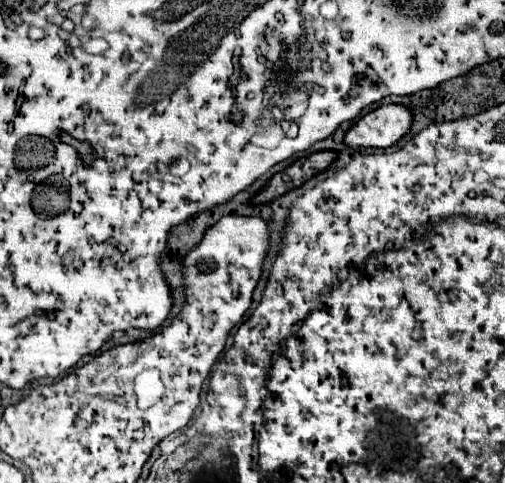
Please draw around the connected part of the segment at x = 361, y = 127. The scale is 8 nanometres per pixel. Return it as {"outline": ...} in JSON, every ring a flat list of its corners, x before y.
{"outline":[[400,104,380,106,360,118,346,134,344,144,350,148,388,148,410,130,412,114]]}

